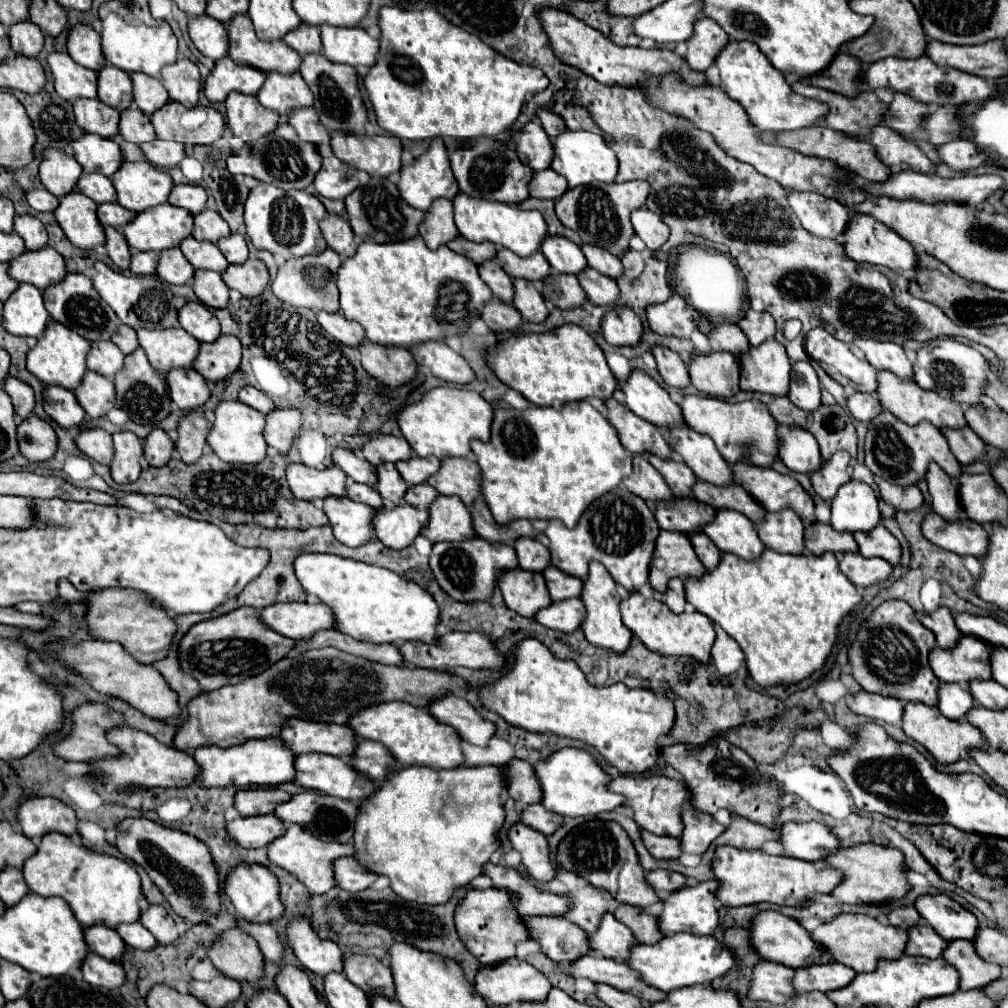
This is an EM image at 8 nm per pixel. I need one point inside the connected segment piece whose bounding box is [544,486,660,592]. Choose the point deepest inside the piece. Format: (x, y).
(619, 530)

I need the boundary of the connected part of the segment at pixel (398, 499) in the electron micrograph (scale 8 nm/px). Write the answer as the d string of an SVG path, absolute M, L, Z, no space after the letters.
M394 464L378 466L378 492L388 504L402 504L404 492L408 492L408 484L404 484L404 478L396 472Z

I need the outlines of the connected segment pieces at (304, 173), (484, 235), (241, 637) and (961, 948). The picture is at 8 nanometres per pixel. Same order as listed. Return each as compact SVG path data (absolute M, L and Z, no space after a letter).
M280 122L276 132L268 134L256 142L244 144L238 154L228 158L228 170L232 174L252 176L260 182L274 184L282 190L292 190L292 188L306 190L306 186L310 186L314 182L314 176L320 170L320 166L322 166L322 158L320 158L316 146L302 142L288 122Z
M458 194L454 200L454 220L458 226L458 232L472 242L494 242L498 246L504 246L512 250L514 254L528 258L532 252L540 250L542 240L548 236L548 224L544 222L542 214L536 210L520 210L518 206L502 204L502 202L490 202L490 200L478 200L470 198L466 194Z
M236 608L218 618L194 624L180 640L178 662L180 670L196 678L202 690L218 690L222 686L240 684L242 680L268 670L292 650L292 644L292 638L262 624L256 608Z
M952 940L952 942L948 942L948 948L944 948L944 960L958 970L958 974L960 974L960 990L978 990L978 988L984 988L988 982L1002 976L1002 968L996 966L996 964L984 962L974 952L974 946L972 946L970 940Z

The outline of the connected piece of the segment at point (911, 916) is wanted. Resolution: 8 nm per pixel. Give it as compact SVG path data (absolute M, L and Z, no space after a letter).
M900 906L900 908L892 908L888 914L886 914L886 920L892 924L892 926L900 926L900 928L910 928L914 924L920 922L920 916L916 912L916 908L912 906Z

